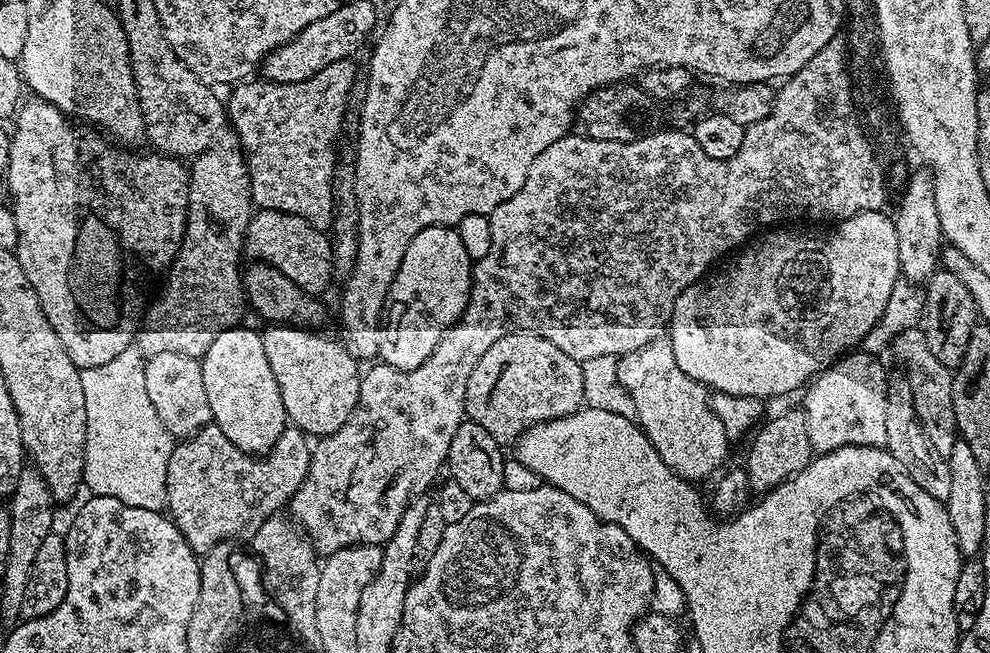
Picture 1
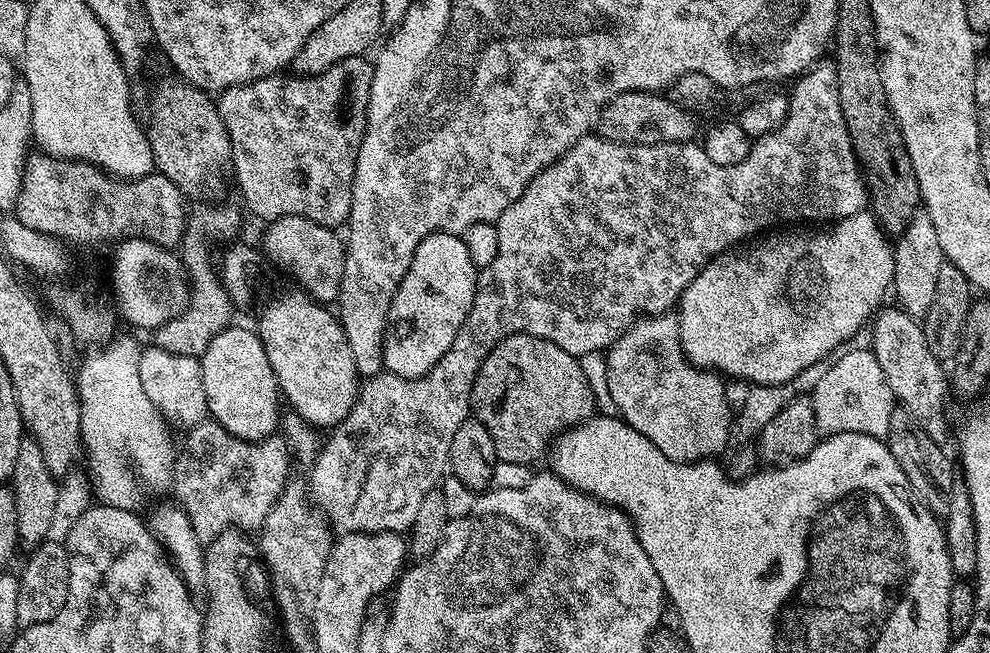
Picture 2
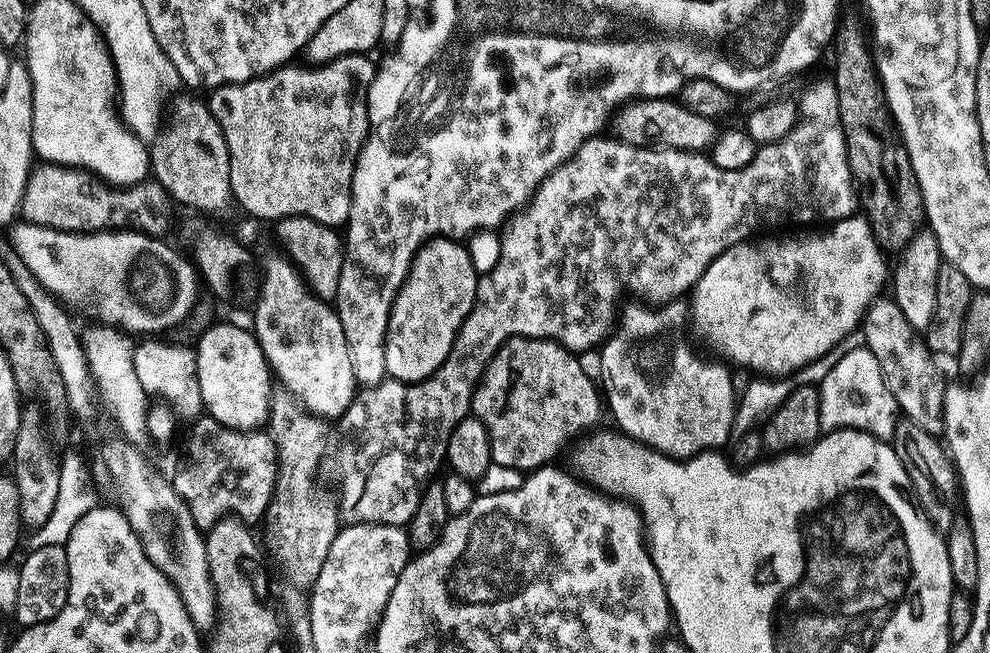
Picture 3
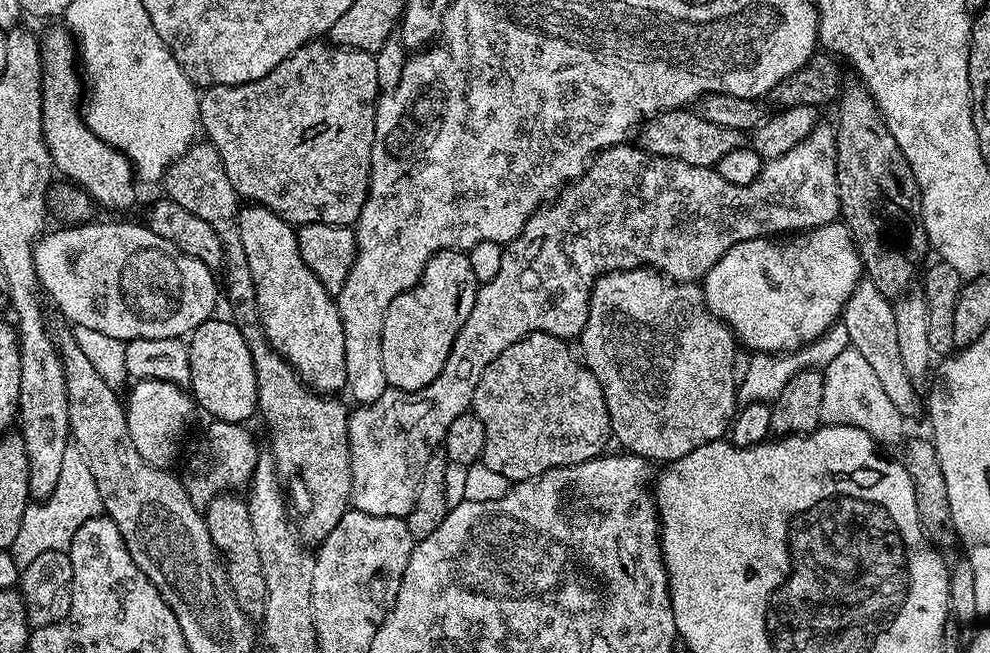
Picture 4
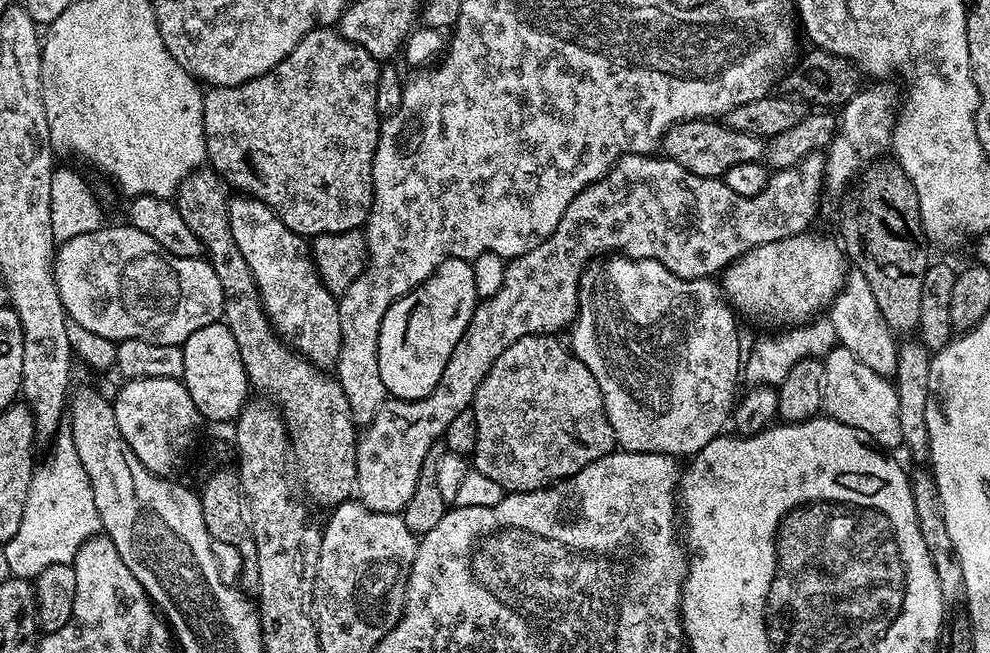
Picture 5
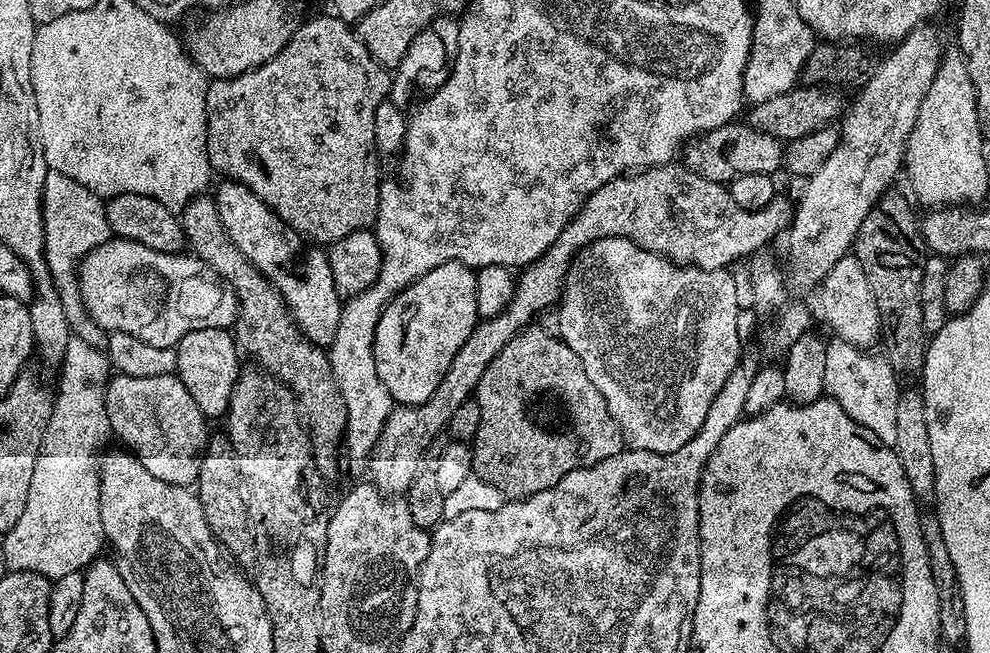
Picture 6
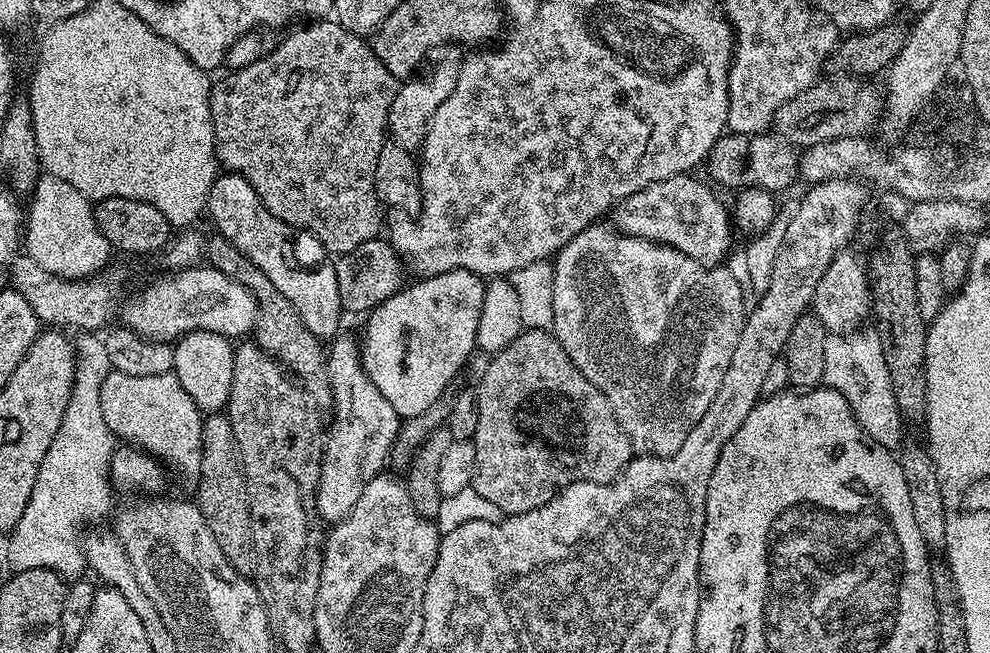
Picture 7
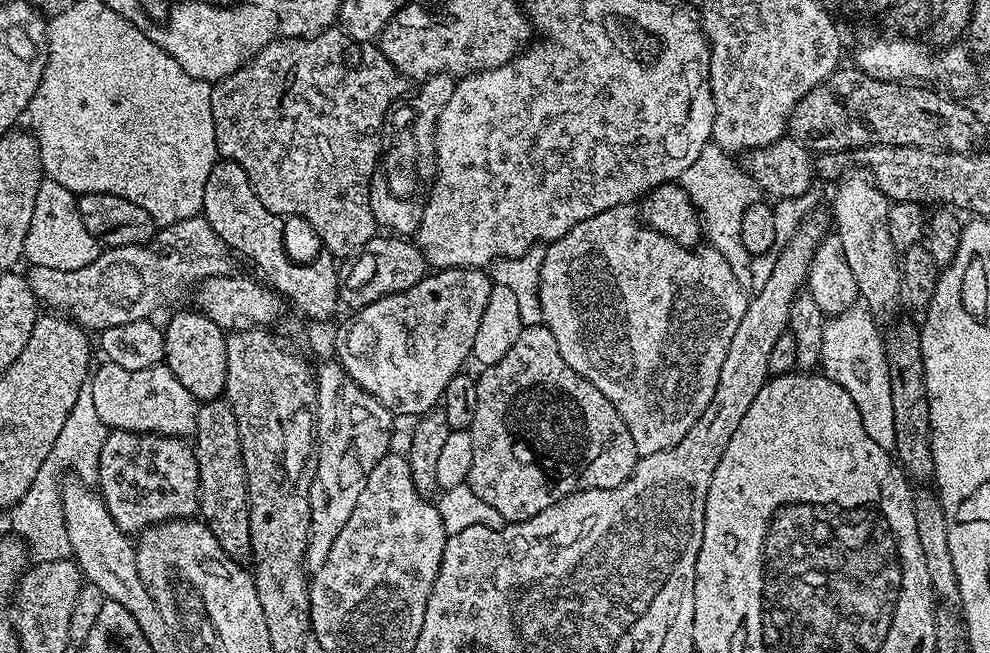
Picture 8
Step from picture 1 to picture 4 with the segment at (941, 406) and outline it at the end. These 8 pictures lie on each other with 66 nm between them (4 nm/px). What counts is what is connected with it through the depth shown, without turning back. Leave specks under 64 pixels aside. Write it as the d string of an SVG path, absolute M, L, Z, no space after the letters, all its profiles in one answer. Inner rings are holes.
M867 278L861 279L856 293L848 299L844 308L842 323L849 334L851 347L856 348L870 362L878 382L882 382L882 390L890 397L890 402L898 406L898 410L906 418L912 418L916 412L917 385L906 374L906 366L902 366L902 350L898 350L898 326L896 325L896 309L889 297L883 296L874 286L874 282Z

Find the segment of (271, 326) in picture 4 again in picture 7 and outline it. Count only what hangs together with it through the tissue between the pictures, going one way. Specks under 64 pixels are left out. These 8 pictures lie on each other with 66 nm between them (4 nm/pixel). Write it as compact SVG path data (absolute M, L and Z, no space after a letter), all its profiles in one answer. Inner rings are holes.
M221 171L210 186L206 212L207 215L212 215L212 220L216 223L215 231L225 236L238 250L242 250L242 254L246 254L246 258L250 258L250 262L254 262L254 266L258 266L258 270L262 270L262 274L266 274L266 278L270 278L270 282L274 282L274 286L278 286L278 290L282 290L282 294L294 302L294 310L302 314L302 322L306 322L310 334L332 338L341 331L342 309L335 263L303 268L296 261L296 252L292 249L293 233L289 225L274 218L274 214L266 210L254 186L250 186L246 178L237 172Z

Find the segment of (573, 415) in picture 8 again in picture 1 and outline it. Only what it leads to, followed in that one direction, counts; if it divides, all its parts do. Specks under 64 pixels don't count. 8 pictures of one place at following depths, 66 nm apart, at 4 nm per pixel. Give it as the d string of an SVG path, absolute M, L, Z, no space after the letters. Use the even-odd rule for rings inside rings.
M511 332L498 338L478 358L478 366L470 373L470 382L466 382L465 417L482 426L501 446L515 445L528 428L569 416L583 407L581 361L570 358L537 332Z

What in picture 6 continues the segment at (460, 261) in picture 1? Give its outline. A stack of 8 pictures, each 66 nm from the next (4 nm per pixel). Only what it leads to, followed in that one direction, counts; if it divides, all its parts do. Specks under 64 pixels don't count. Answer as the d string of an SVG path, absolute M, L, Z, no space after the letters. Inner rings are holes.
M451 260L418 278L391 300L374 334L374 366L382 386L400 406L425 404L438 390L454 354L476 329L476 273Z

